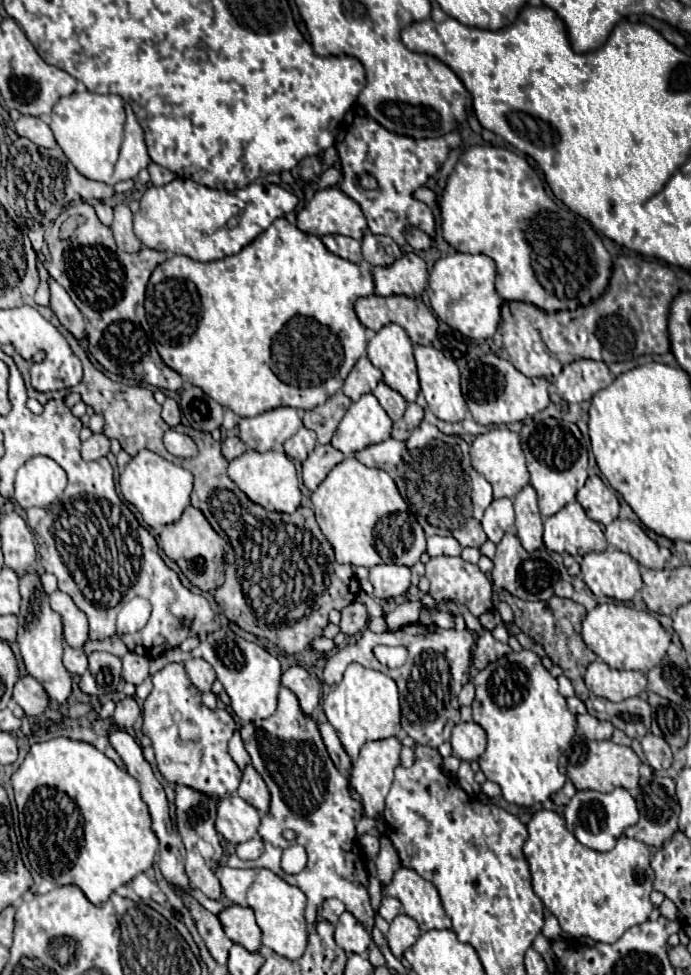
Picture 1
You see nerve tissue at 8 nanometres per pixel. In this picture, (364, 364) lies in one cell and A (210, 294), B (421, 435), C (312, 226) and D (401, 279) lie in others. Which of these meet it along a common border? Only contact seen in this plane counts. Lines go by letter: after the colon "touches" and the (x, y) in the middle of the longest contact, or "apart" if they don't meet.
A: touches (351, 370)
B: apart
C: apart
D: apart

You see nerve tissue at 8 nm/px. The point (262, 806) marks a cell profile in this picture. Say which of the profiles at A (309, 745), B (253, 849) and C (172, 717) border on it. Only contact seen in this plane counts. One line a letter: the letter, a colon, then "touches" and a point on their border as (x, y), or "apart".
A: touches (266, 786)
B: apart
C: touches (239, 782)

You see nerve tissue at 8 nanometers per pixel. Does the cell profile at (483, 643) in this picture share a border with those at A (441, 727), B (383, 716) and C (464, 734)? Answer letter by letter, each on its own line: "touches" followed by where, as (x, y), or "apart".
A: touches (471, 654)
B: apart
C: apart

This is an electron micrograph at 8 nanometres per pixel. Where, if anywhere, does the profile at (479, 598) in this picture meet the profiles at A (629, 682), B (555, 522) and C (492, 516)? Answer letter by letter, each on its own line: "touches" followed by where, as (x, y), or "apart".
A: apart
B: apart
C: apart

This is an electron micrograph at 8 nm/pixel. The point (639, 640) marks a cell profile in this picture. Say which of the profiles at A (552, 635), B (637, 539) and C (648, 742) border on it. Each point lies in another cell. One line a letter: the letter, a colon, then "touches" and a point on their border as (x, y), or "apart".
A: touches (584, 641)
B: apart
C: apart

